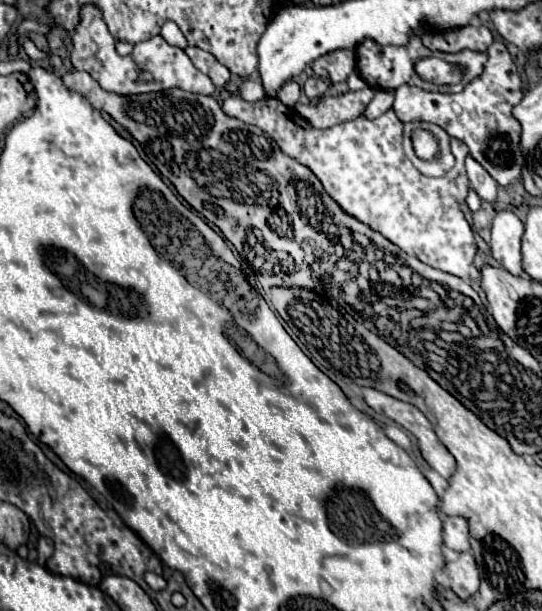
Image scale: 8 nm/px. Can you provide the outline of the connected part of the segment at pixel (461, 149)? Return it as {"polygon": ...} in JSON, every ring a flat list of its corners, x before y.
{"polygon":[[451,137,451,151,453,151,453,155,455,155,455,165,457,165,457,163,463,163,465,157,469,155,467,145,465,145,463,141,455,139,455,137]]}

